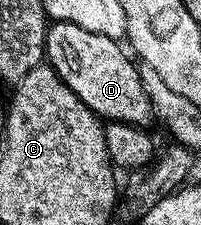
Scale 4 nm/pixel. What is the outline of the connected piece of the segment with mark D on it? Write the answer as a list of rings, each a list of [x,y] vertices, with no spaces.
[[[55,21],[47,27],[44,60],[66,83],[68,90],[103,121],[119,120],[146,126],[152,120],[150,99],[139,65],[126,57],[127,49],[122,46],[107,35],[95,34],[70,22]]]

